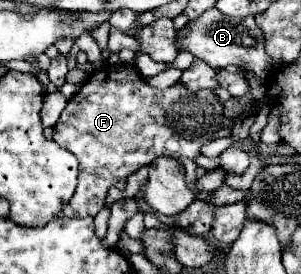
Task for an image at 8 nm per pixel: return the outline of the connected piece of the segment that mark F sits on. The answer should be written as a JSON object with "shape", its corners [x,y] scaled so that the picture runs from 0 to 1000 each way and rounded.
{"shape":[[[389,237],[382,245],[336,245],[309,259],[269,325],[229,361],[223,391],[209,398],[176,507],[229,544],[262,580],[262,668],[249,690],[249,712],[236,719],[229,748],[216,755],[209,785],[229,792],[316,792],[349,755],[349,712],[355,690],[389,653],[422,653],[435,631],[449,631],[462,609],[495,602],[515,573],[555,566],[575,580],[648,580],[668,566],[668,536],[714,507],[721,478],[741,456],[741,398],[748,383],[721,361],[708,325],[668,325],[635,332],[615,325],[595,296],[568,310],[561,325],[515,325],[488,303],[488,288],[455,259],[442,237]]]}

